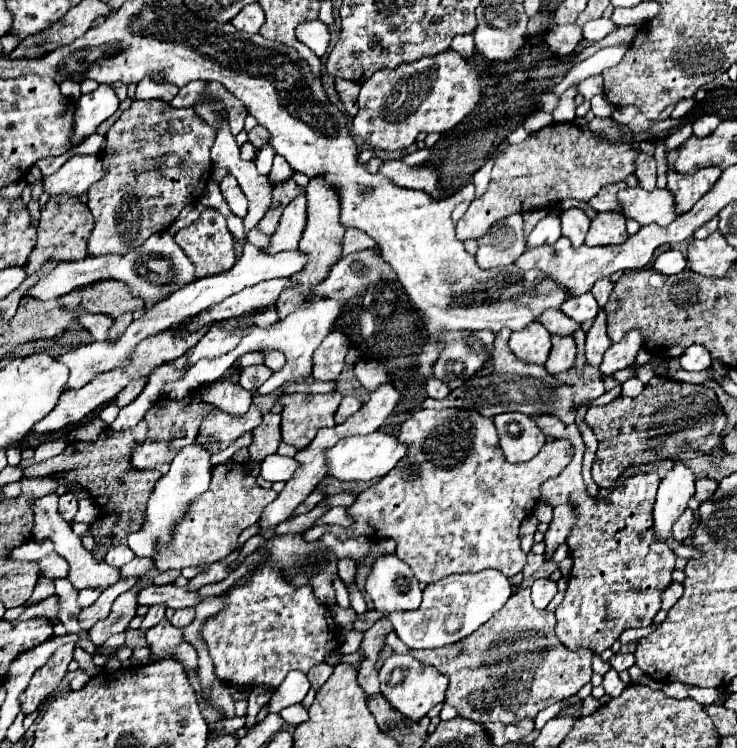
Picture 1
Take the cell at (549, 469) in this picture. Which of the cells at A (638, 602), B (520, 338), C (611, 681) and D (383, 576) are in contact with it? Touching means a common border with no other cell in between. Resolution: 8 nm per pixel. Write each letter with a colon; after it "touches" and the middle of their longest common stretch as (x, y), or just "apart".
A: touches (563, 468)
B: apart
C: apart
D: touches (408, 566)

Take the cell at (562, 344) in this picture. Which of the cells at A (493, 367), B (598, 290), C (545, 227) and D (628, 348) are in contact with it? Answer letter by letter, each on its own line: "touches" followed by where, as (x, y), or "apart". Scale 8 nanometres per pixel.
A: touches (548, 371)
B: apart
C: apart
D: apart

